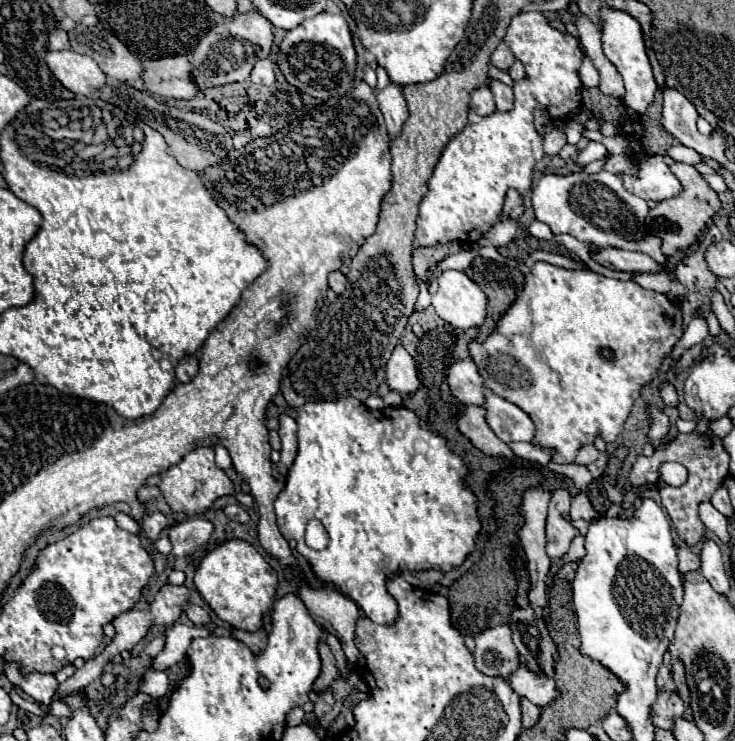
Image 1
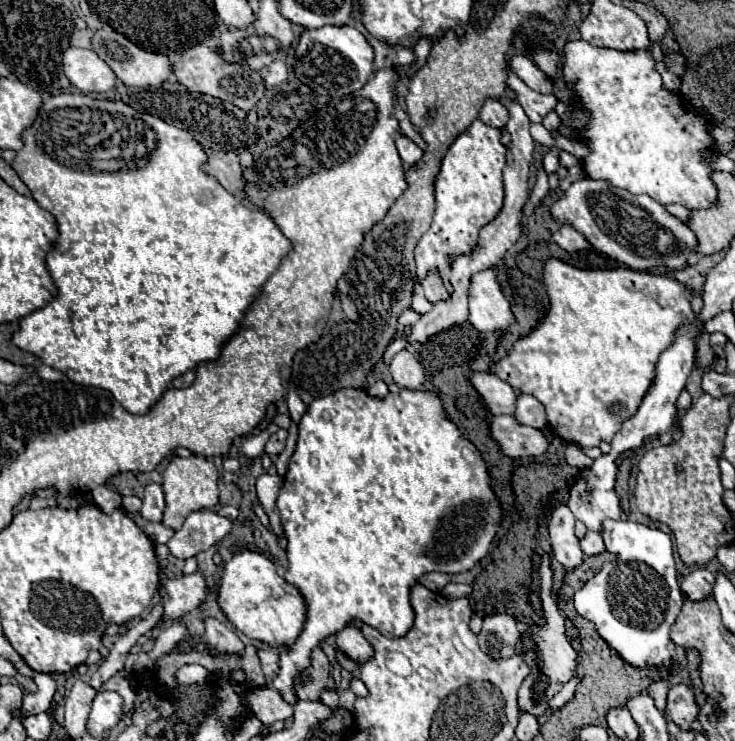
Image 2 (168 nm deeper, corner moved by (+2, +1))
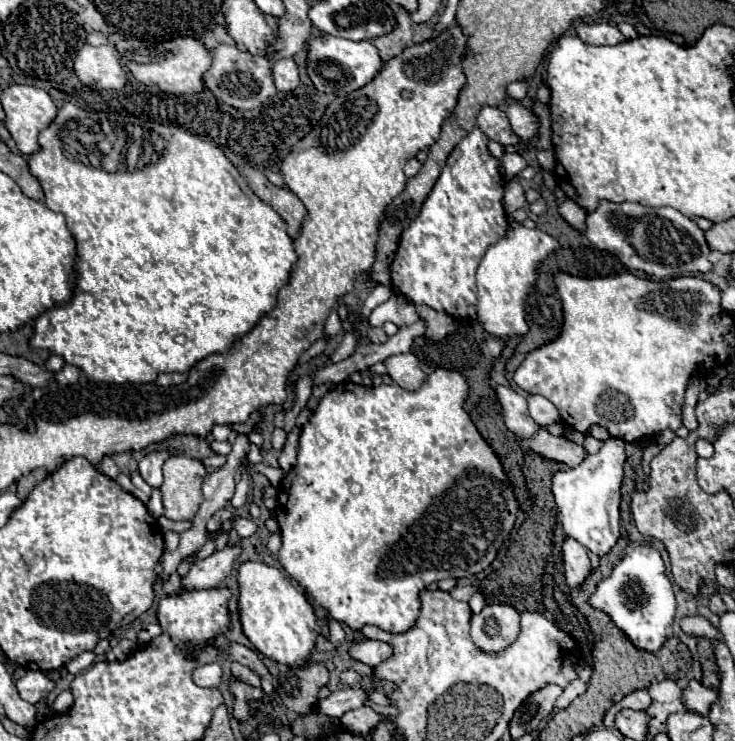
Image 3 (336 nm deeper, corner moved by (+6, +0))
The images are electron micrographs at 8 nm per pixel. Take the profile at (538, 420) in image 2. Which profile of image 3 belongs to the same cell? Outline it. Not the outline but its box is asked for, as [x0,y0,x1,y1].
[528,395,560,427]

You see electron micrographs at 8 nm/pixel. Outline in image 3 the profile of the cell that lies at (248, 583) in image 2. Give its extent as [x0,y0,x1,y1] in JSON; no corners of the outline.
[238,561,318,665]

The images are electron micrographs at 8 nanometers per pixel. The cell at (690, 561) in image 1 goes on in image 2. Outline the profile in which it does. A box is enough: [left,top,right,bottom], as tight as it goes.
[680,568,714,600]

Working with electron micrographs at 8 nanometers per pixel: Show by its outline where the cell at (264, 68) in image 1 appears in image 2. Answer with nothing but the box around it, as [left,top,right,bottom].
[262,62,288,86]

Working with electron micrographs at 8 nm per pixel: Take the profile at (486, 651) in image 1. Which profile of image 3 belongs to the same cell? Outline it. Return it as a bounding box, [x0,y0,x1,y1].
[472,605,520,653]

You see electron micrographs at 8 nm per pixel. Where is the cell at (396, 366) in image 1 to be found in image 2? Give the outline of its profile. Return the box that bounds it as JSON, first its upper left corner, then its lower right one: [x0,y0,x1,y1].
[388,350,424,390]

